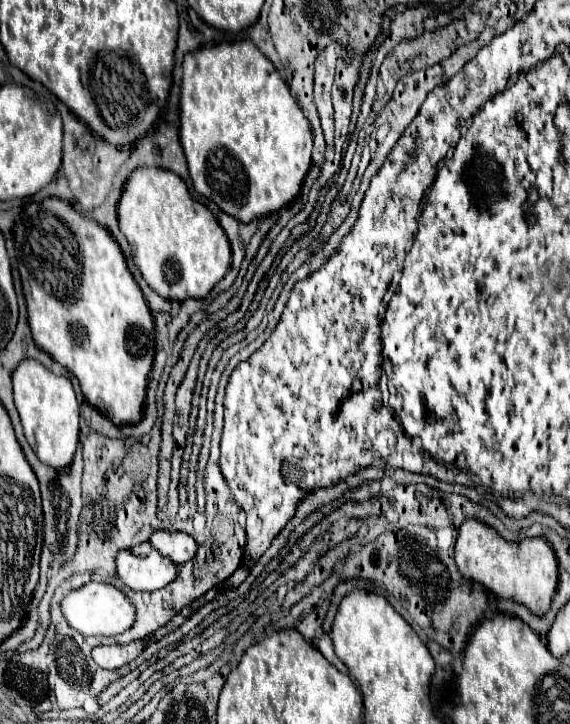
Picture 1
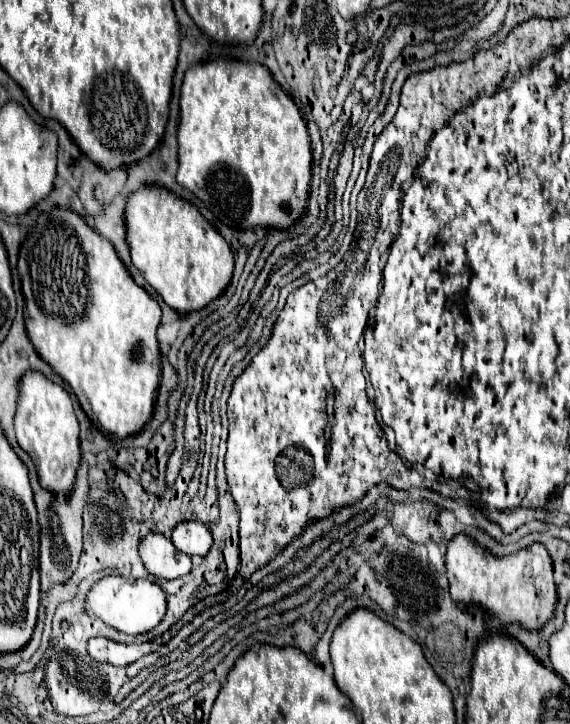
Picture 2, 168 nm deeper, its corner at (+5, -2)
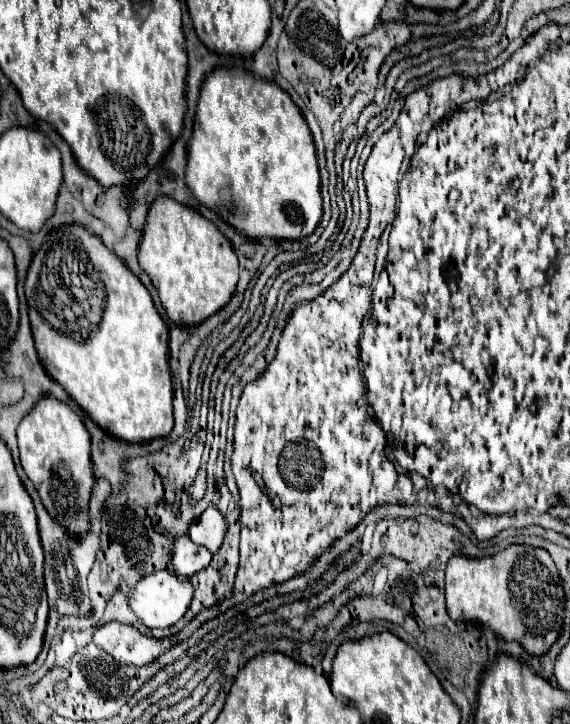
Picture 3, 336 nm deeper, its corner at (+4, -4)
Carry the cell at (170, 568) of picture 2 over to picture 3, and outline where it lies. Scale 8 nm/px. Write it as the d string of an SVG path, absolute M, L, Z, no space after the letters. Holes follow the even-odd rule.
M180 536L174 540L172 564L176 568L176 574L190 578L198 570L204 570L210 564L210 558L212 554L202 546L196 546L188 536Z

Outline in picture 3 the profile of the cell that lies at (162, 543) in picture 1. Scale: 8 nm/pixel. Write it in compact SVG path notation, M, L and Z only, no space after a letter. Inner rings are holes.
M214 506L206 508L200 518L196 518L188 530L188 536L198 546L208 548L210 552L216 552L224 540L228 526L222 512L218 512Z

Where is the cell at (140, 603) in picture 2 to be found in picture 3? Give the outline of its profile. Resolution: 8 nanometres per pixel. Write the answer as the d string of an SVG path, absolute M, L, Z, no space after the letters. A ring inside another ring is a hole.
M162 570L138 582L136 590L130 594L130 608L148 628L166 628L166 626L176 624L186 614L192 602L192 594L194 594L194 586L190 578L182 578L178 574L170 574Z

